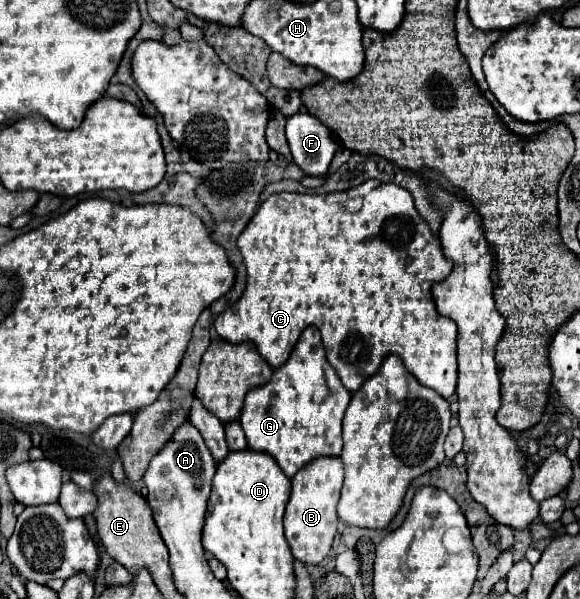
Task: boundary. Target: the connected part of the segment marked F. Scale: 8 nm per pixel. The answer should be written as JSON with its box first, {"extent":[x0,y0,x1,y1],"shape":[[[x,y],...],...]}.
{"extent":[285,113,341,177],"shape":[[[295,113],[285,125],[287,143],[295,163],[311,177],[323,175],[341,145],[317,117],[309,113]]]}

